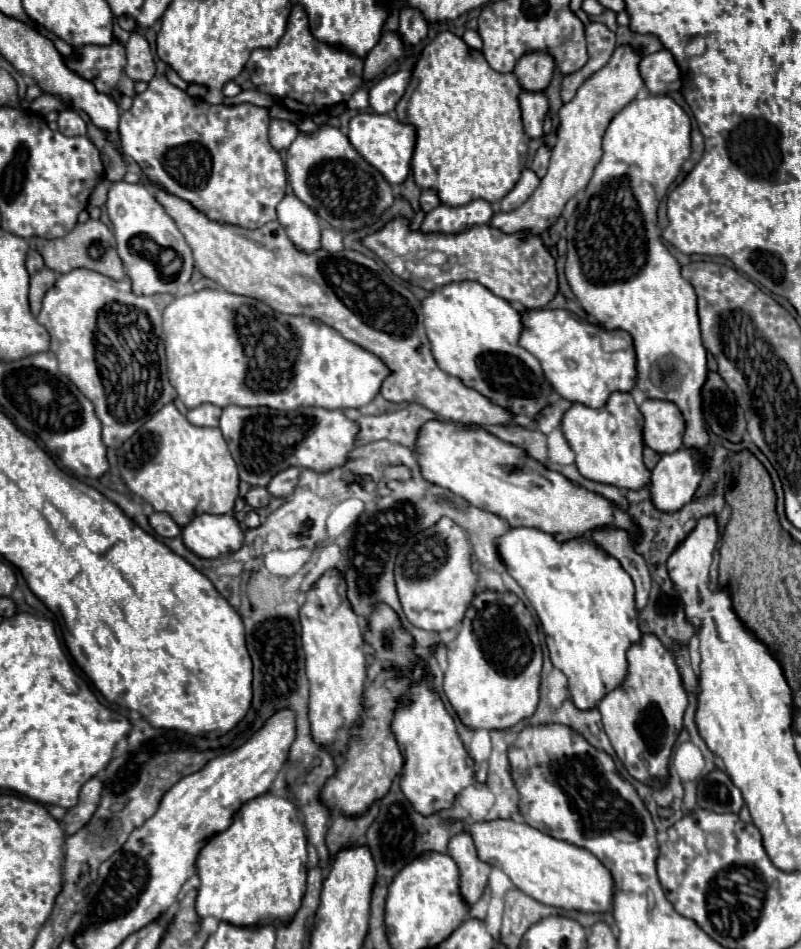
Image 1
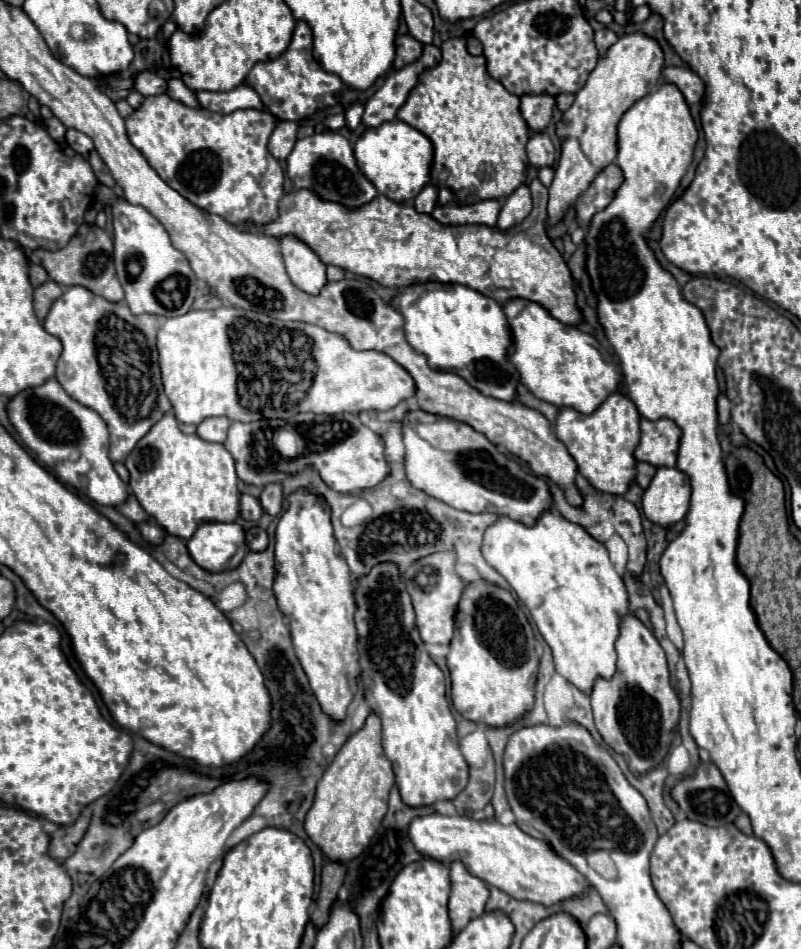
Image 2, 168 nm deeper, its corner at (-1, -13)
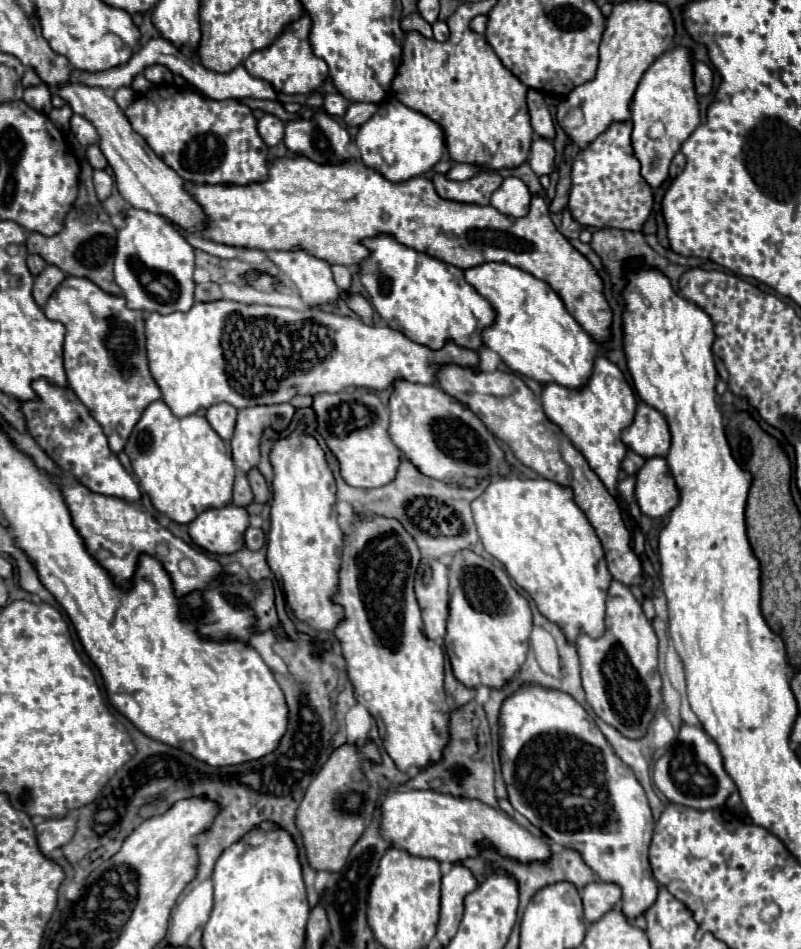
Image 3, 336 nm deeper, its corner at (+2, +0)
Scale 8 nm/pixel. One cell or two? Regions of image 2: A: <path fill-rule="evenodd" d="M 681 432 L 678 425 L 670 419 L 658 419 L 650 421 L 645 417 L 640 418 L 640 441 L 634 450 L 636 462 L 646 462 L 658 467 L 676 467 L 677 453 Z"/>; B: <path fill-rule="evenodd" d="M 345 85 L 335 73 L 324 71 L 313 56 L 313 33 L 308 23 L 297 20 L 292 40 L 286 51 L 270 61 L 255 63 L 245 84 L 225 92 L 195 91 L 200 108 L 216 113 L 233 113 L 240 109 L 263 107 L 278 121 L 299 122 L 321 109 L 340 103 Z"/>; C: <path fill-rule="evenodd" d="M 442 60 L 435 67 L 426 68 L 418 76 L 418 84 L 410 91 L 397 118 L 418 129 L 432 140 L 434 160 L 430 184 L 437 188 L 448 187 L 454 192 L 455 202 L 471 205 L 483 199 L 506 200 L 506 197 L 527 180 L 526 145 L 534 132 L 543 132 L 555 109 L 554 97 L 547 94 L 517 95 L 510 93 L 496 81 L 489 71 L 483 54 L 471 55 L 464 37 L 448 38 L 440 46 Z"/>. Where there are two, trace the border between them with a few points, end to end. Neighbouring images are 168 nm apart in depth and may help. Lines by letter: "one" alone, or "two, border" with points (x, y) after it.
A: one
B: two, border (245, 84), (248, 84), (257, 93), (263, 106)
C: two, border (519, 97), (519, 110), (531, 133)

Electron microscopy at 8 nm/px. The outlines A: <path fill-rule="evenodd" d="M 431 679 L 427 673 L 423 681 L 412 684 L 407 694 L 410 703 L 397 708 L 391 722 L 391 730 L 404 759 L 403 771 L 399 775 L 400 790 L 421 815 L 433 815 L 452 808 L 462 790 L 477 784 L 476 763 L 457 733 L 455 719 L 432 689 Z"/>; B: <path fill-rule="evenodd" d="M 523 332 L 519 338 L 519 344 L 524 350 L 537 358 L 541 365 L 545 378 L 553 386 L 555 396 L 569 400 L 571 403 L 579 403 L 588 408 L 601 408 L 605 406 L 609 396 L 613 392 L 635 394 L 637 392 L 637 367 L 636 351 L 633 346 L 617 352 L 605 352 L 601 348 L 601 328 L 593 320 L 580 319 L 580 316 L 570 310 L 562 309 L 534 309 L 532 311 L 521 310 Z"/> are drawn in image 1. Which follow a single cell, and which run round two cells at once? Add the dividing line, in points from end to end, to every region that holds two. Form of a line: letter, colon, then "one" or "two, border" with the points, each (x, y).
A: one
B: one

